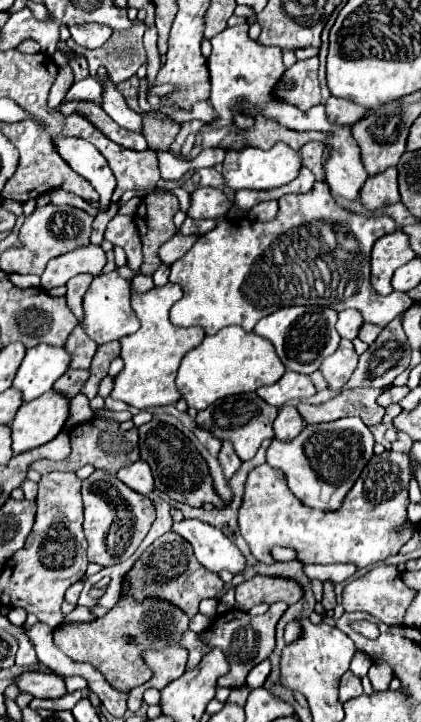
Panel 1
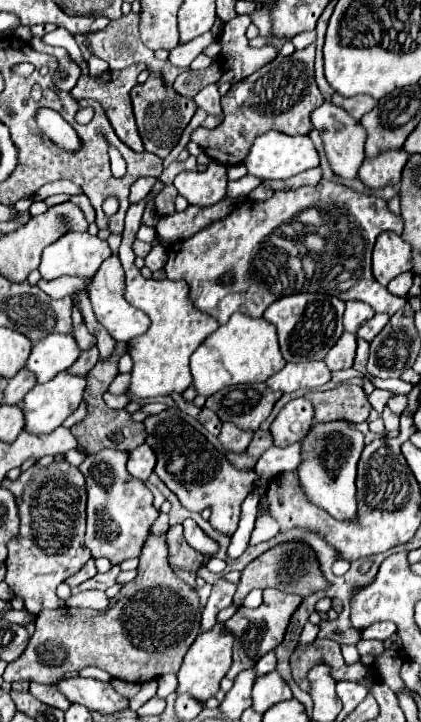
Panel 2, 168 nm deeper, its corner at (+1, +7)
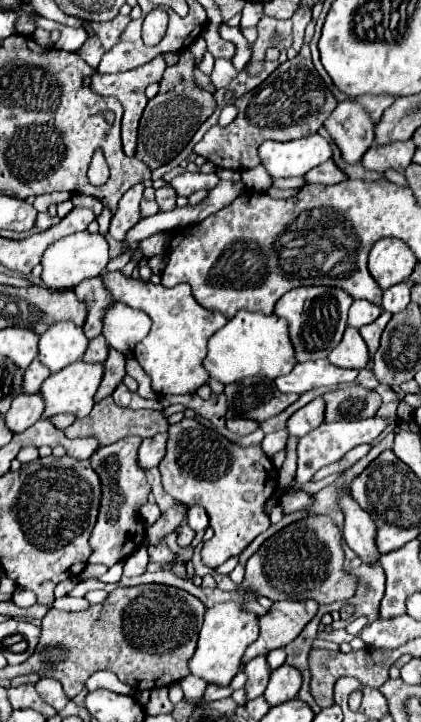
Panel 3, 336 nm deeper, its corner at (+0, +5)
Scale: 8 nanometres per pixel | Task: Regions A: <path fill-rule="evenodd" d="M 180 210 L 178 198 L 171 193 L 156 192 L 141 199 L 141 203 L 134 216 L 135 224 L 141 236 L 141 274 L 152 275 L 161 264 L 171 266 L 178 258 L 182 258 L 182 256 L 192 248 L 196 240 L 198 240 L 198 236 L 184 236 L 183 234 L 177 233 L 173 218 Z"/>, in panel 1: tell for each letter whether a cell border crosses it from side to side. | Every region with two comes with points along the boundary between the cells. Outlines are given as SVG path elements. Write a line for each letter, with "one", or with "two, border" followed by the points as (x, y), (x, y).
A: two, border (177, 233), (174, 233), (157, 250), (157, 255), (162, 263)

